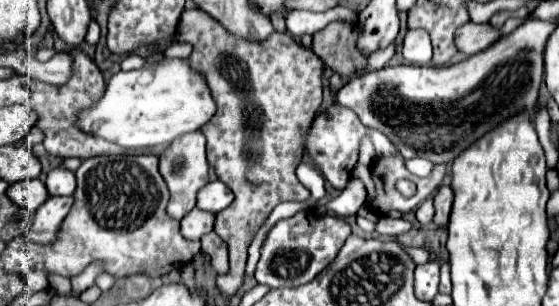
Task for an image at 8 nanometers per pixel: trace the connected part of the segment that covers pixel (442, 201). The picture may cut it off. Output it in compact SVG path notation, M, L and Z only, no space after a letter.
M441 186L437 196L435 196L435 218L433 222L439 226L447 226L449 214L453 208L453 188L451 186Z

